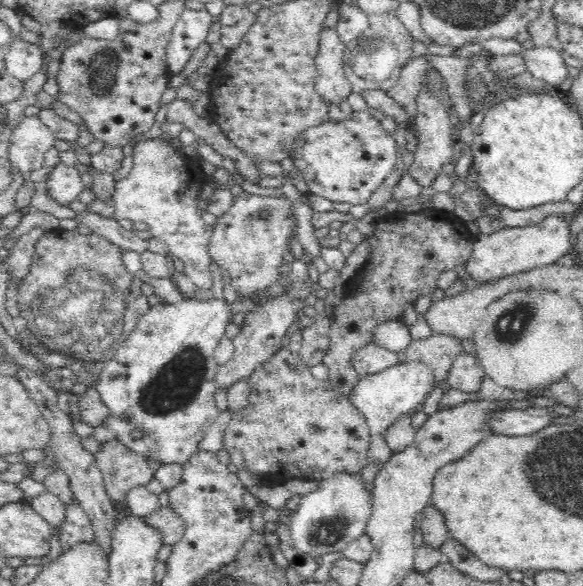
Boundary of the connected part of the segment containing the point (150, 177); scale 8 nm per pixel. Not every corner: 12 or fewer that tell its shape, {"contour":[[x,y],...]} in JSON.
{"contour":[[138,142],[127,177],[85,213],[141,221],[212,286],[198,161]]}

